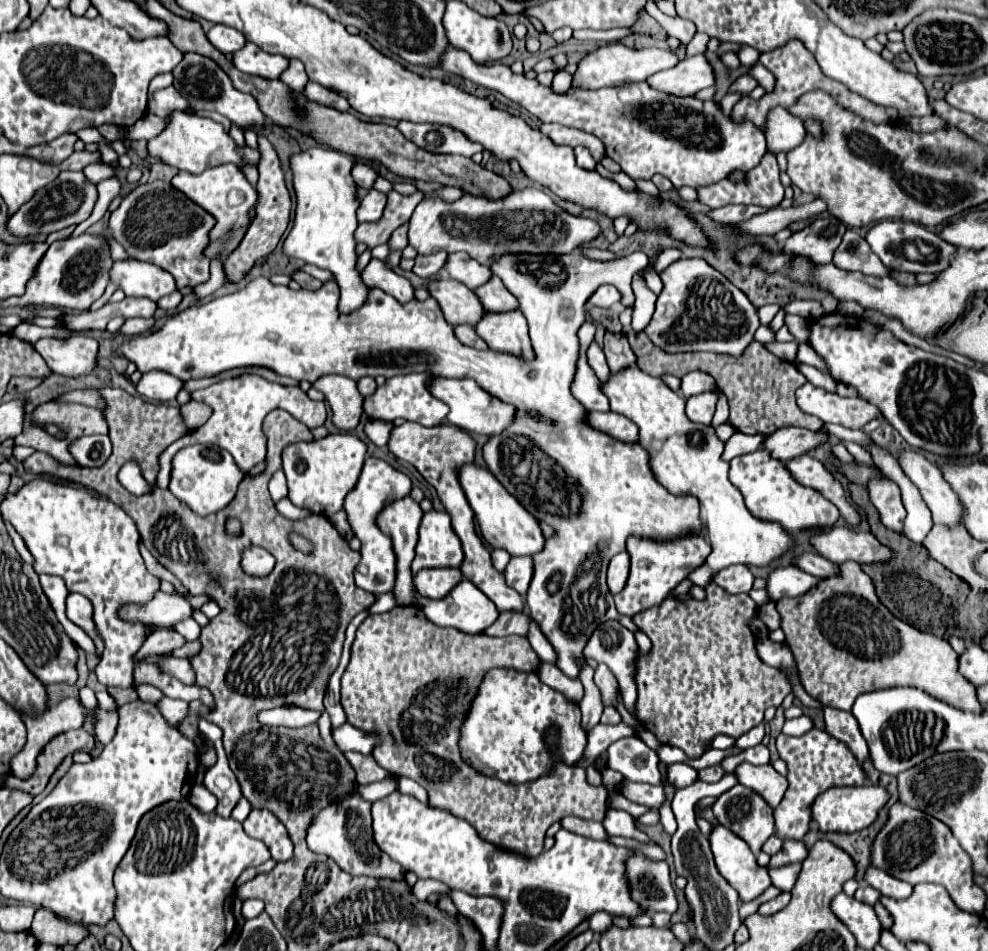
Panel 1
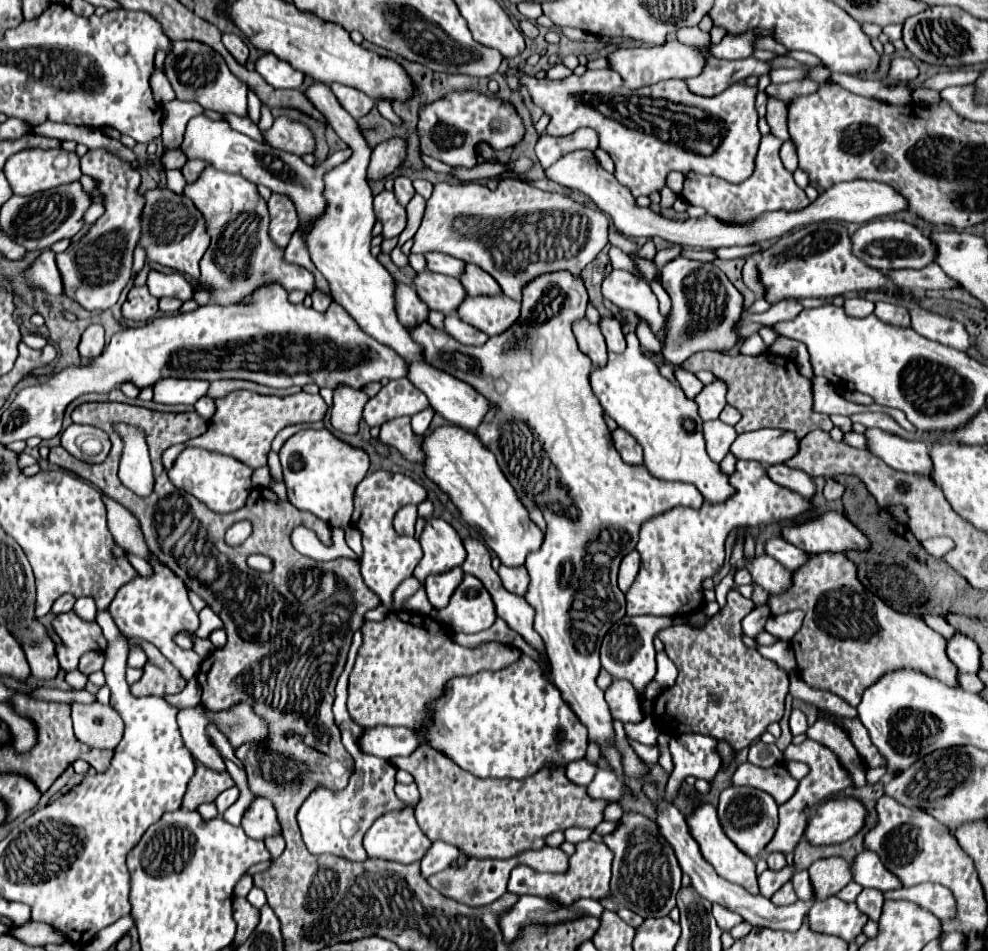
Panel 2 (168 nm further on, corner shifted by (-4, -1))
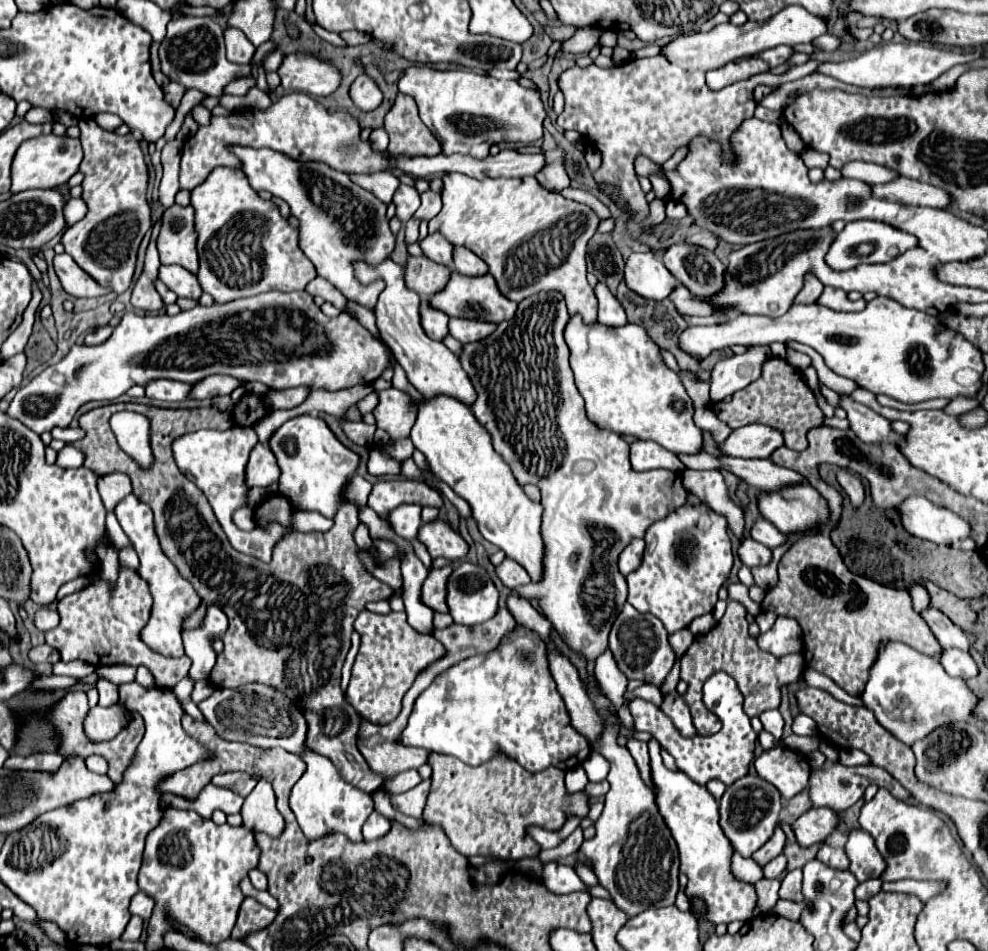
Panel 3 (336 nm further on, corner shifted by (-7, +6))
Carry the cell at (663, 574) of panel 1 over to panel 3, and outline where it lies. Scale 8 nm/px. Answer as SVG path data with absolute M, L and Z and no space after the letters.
M685 504L645 532L645 554L641 566L627 576L627 602L639 612L657 616L669 634L687 628L693 618L713 612L717 592L729 578L733 566L727 518L705 504Z

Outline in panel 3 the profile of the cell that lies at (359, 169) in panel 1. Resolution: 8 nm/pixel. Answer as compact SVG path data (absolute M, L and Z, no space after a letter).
M397 94L397 100L385 116L385 130L389 134L387 154L407 156L435 156L439 154L439 140L429 132L417 114L417 104L407 94Z

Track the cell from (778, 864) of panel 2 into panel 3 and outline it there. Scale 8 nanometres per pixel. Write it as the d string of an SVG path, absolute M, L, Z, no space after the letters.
M783 854L775 856L775 858L773 858L769 864L765 864L765 866L763 866L765 878L779 878L779 876L783 874L785 866L787 866L787 858L785 858Z

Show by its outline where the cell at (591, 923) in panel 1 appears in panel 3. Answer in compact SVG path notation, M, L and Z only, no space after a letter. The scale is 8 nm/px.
M547 862L543 868L543 884L551 894L569 894L569 892L589 892L583 880L575 874L575 870Z

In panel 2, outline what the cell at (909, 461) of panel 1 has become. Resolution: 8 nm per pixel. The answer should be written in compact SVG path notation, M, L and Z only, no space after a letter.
M876 427L866 429L864 435L870 453L886 461L886 465L890 465L892 469L930 477L932 461L928 457L928 445L924 441L908 441Z

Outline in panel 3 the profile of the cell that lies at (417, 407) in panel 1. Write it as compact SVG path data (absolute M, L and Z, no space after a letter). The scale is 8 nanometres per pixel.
M371 392L357 404L357 408L361 410L361 414L369 414L375 410L375 404L379 404L379 396L377 396L377 392Z

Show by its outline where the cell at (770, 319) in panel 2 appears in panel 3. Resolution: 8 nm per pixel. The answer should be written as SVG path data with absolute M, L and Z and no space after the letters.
M811 276L811 280L805 280L803 290L795 296L795 304L813 304L821 296L821 292L823 292L823 284Z

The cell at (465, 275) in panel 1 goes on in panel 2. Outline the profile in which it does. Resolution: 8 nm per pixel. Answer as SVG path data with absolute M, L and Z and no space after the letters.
M426 253L426 267L428 271L436 271L442 275L452 275L452 277L460 277L462 269L464 269L464 261L444 255L444 253Z

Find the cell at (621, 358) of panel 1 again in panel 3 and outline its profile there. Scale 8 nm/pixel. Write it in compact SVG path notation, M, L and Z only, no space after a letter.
M601 282L597 284L595 296L599 300L599 324L611 326L611 328L619 328L619 326L627 324L623 306L617 302L617 298L609 292L609 288L605 284L601 284Z

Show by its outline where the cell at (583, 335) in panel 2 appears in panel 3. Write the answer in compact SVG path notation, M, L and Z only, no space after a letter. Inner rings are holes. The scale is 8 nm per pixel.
M451 172L443 176L443 208L429 220L429 234L443 234L453 246L463 246L477 254L487 266L489 274L497 280L499 290L515 302L521 302L527 296L533 296L541 290L561 290L565 296L569 314L581 314L583 322L597 322L597 298L585 278L585 256L587 242L593 238L599 226L599 216L585 204L569 200L559 192L545 190L533 176L523 178L467 178L465 174ZM559 224L559 254L555 252L553 240L543 242L553 226Z

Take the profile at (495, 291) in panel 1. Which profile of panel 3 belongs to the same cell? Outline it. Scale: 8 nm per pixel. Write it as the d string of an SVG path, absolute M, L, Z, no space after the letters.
M455 248L453 264L455 264L455 270L463 276L483 276L489 272L487 264L467 248Z

